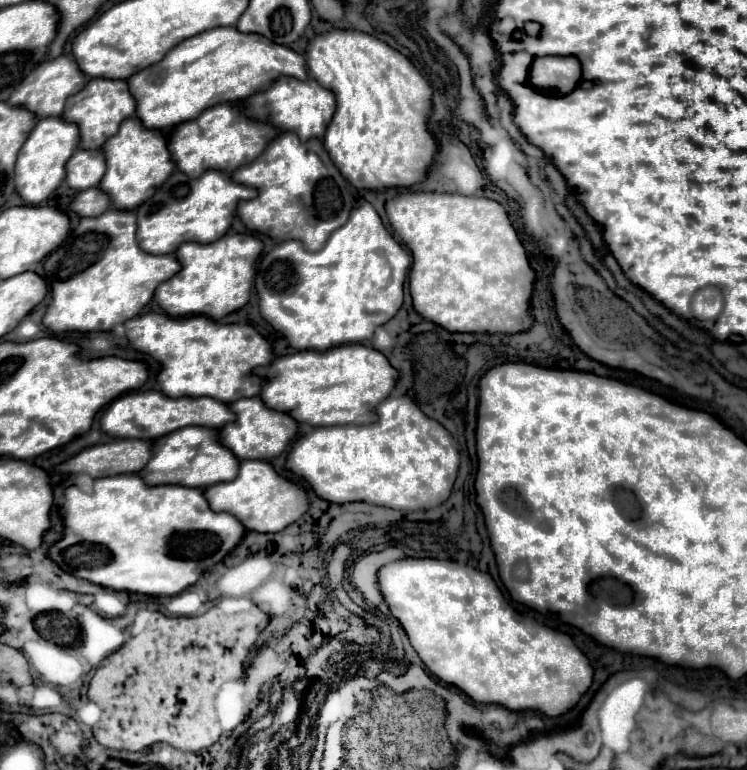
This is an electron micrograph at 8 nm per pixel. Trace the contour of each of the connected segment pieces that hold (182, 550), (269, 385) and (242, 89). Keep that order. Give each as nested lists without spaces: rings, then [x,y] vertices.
[[[126,473],[126,475],[118,475],[118,477],[98,477],[94,481],[94,487],[90,493],[78,489],[76,485],[70,485],[64,489],[64,503],[60,505],[60,517],[64,523],[64,535],[60,541],[56,541],[50,549],[48,549],[48,557],[60,565],[66,573],[78,577],[78,579],[86,579],[90,583],[96,583],[100,587],[112,589],[112,591],[128,591],[128,593],[140,593],[140,595],[152,595],[152,597],[172,597],[178,595],[180,591],[184,591],[186,587],[194,585],[196,579],[200,579],[200,575],[204,573],[204,569],[208,569],[208,561],[210,565],[216,565],[218,561],[224,559],[226,553],[230,553],[236,543],[240,543],[244,529],[242,523],[236,517],[230,517],[230,513],[214,513],[208,507],[208,501],[202,493],[202,489],[190,489],[190,487],[182,487],[182,485],[156,485],[150,487],[146,485],[136,473]]]
[[[340,345],[332,347],[328,351],[298,351],[294,355],[282,355],[276,357],[270,365],[254,369],[254,375],[262,377],[262,389],[260,399],[266,407],[286,413],[294,417],[298,423],[306,423],[312,427],[322,425],[346,425],[346,423],[370,423],[374,421],[376,405],[384,401],[390,391],[394,389],[398,371],[388,363],[388,359],[366,345]]]
[[[218,27],[210,29],[206,33],[198,33],[194,37],[188,37],[186,41],[178,43],[166,57],[126,79],[128,89],[136,101],[136,117],[142,121],[146,129],[160,129],[168,131],[170,127],[190,121],[198,117],[202,111],[220,105],[220,103],[234,103],[240,99],[250,97],[250,93],[256,93],[258,89],[266,89],[274,77],[298,77],[306,79],[306,61],[302,55],[290,51],[288,47],[276,45],[272,41],[266,41],[262,35],[246,35],[240,33],[234,27]]]

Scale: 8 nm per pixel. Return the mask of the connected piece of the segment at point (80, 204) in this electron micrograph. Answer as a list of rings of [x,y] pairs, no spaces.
[[[92,187],[92,189],[80,191],[80,193],[72,199],[70,209],[72,209],[74,213],[78,213],[80,217],[98,217],[98,215],[102,215],[106,209],[110,209],[110,199],[108,199],[98,187]]]

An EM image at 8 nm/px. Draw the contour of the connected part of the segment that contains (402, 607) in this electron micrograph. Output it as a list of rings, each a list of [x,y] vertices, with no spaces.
[[[408,557],[408,559],[398,559],[398,561],[392,561],[392,563],[386,563],[382,569],[378,569],[378,585],[380,585],[380,593],[384,597],[384,603],[388,605],[390,613],[404,627],[414,651],[418,653],[422,663],[428,667],[428,671],[432,675],[436,675],[440,681],[444,681],[448,685],[456,685],[468,697],[472,697],[476,703],[496,703],[496,705],[502,705],[506,709],[512,709],[512,711],[538,709],[538,711],[546,713],[548,717],[558,717],[564,711],[568,711],[572,705],[576,705],[580,695],[584,691],[588,691],[588,687],[592,685],[592,667],[590,667],[586,655],[576,647],[576,643],[566,633],[558,633],[558,631],[552,631],[548,627],[526,627],[518,619],[518,613],[510,607],[510,603],[506,603],[504,595],[500,593],[500,589],[492,581],[492,577],[488,573],[484,573],[484,571],[478,571],[478,569],[474,569],[470,565],[454,565],[450,561],[438,561],[438,559],[430,559],[430,557],[424,557],[424,559]]]

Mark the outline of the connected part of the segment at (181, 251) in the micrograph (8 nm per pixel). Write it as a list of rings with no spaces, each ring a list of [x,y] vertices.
[[[226,233],[214,243],[186,243],[176,249],[176,259],[182,269],[158,285],[154,299],[172,317],[182,315],[206,315],[210,319],[222,319],[228,313],[244,307],[254,283],[254,263],[262,251],[262,243],[248,233]]]

